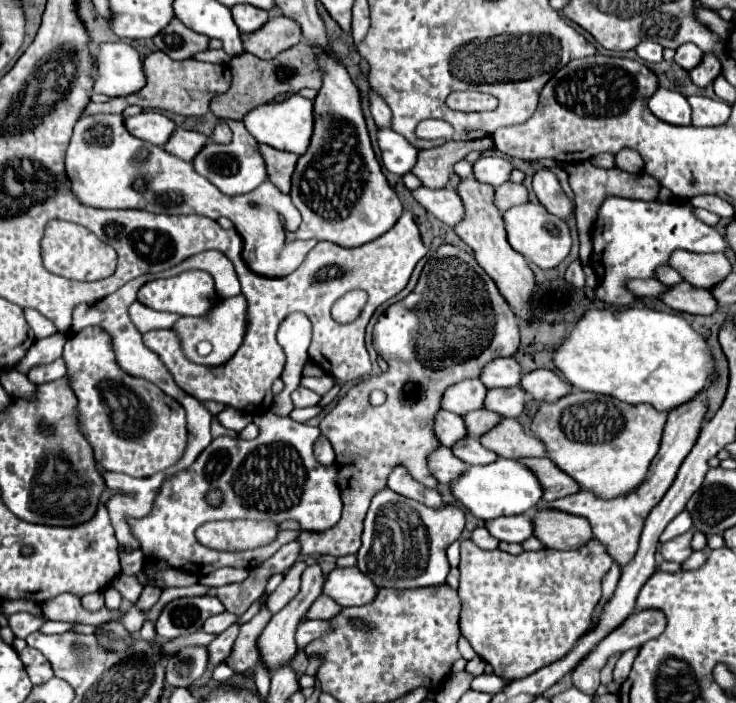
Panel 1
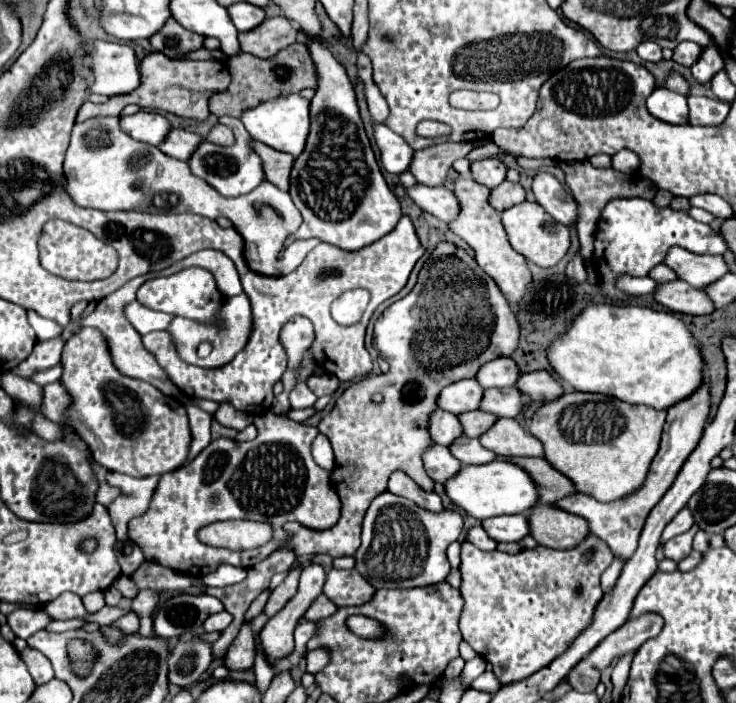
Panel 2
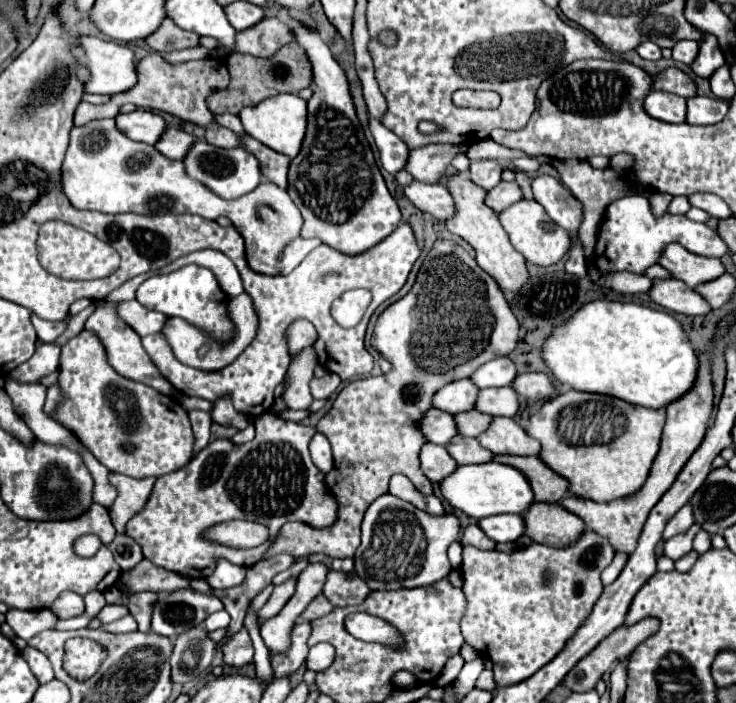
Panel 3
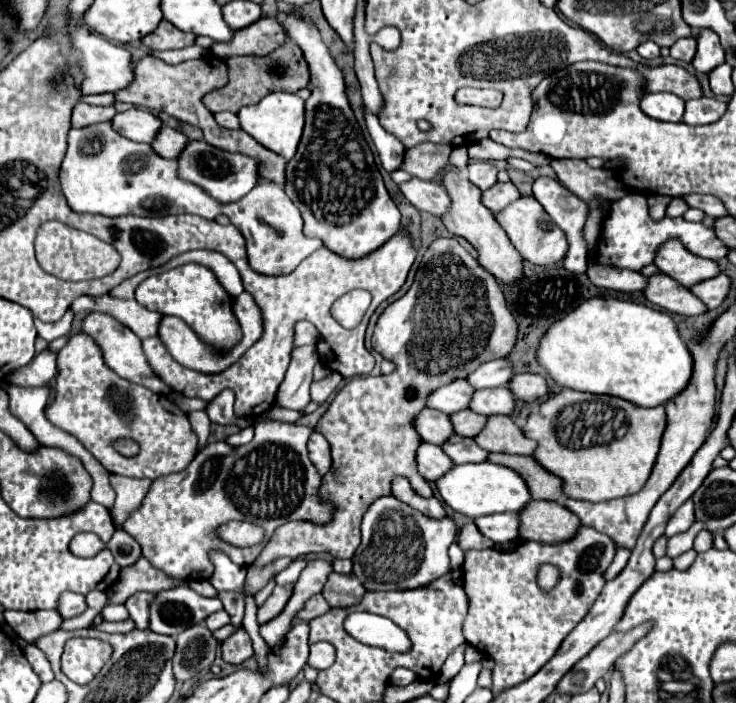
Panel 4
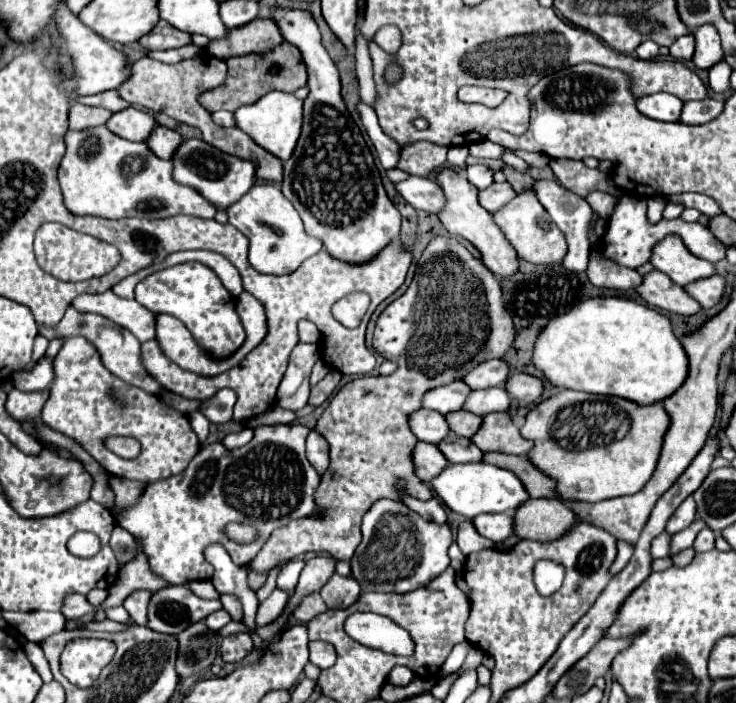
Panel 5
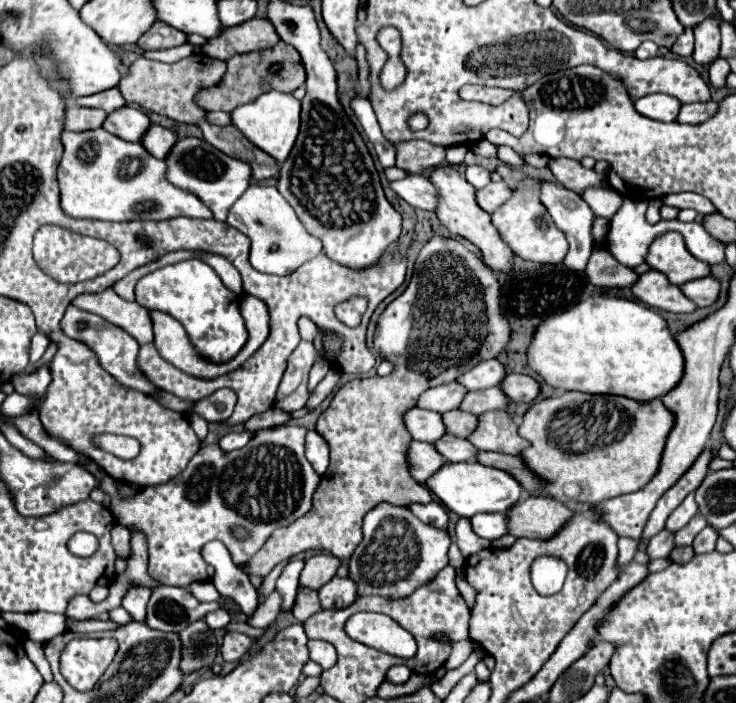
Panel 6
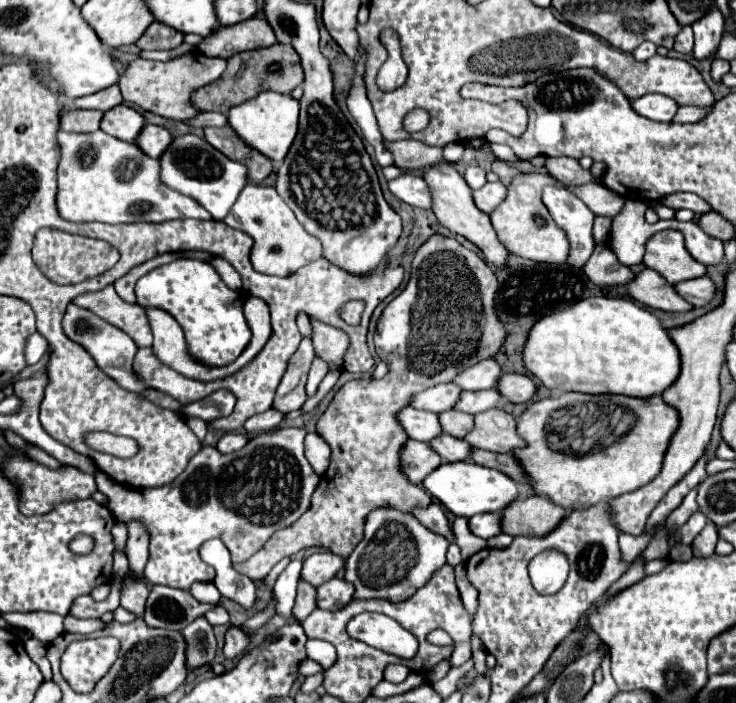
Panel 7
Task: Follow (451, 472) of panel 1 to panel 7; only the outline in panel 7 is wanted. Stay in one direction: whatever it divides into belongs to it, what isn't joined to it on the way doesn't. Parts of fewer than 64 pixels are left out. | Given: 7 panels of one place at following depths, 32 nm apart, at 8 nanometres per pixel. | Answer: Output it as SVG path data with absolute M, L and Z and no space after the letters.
M408 440L404 444L404 450L400 450L400 470L412 484L420 486L424 476L440 464L442 458L426 442Z

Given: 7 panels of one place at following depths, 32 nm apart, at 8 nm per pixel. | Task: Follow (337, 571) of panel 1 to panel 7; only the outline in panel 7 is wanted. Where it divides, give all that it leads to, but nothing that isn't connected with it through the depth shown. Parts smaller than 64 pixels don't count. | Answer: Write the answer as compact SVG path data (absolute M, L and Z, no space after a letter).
M332 578L316 588L320 610L340 610L352 600L352 584L340 578Z

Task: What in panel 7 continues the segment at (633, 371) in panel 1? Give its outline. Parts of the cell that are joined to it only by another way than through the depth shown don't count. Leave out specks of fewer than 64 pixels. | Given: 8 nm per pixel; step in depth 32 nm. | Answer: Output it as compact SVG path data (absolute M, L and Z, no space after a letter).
M590 296L534 322L526 334L522 362L548 390L584 394L626 394L648 398L662 394L680 372L680 356L660 320L640 304L622 297Z

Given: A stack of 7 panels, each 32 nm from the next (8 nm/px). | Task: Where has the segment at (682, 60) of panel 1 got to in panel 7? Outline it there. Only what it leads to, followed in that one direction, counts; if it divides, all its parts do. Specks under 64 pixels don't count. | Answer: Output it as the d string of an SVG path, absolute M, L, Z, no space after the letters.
M682 26L680 34L676 36L676 42L674 42L674 50L678 50L678 52L692 52L692 44L694 44L692 28L690 28L690 26Z

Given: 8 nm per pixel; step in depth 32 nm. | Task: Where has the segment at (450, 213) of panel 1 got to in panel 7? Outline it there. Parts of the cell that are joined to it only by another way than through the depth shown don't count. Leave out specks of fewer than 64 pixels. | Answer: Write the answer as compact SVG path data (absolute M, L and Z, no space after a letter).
M404 172L402 176L390 180L388 188L398 200L402 200L402 202L406 202L410 206L430 208L430 204L432 204L430 202L430 190L428 190L422 176L414 176L410 172Z

